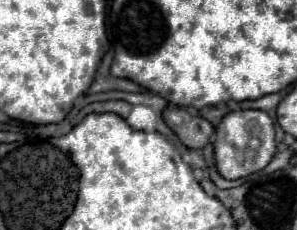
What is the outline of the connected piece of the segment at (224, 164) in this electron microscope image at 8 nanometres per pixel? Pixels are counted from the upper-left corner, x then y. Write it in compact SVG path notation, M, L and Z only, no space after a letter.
M263 110L229 112L215 130L215 160L217 170L227 180L237 180L263 170L275 156L275 128L273 120Z

